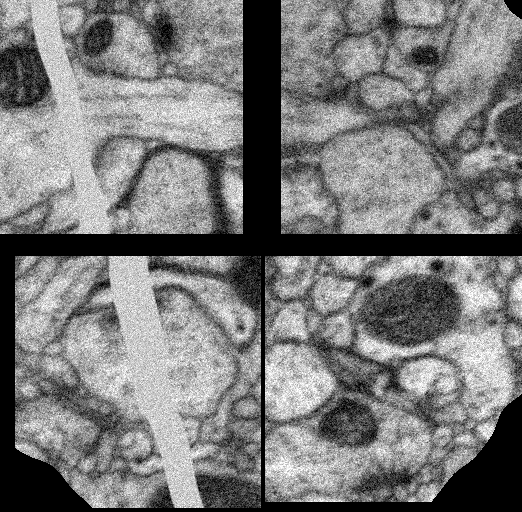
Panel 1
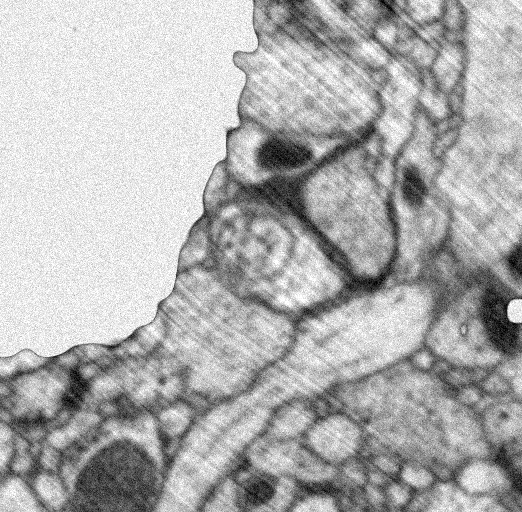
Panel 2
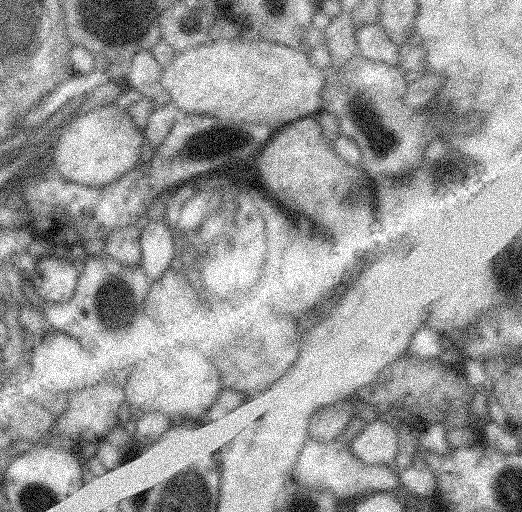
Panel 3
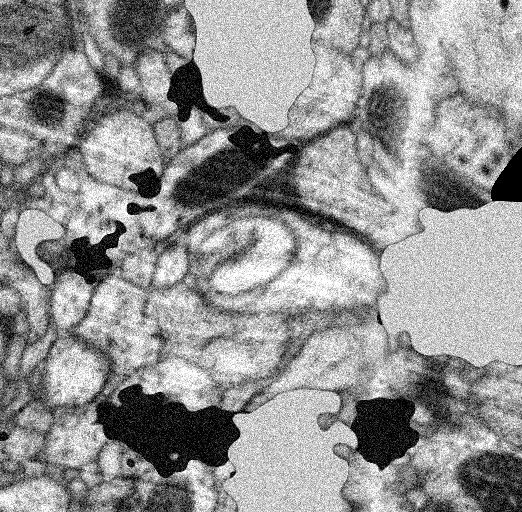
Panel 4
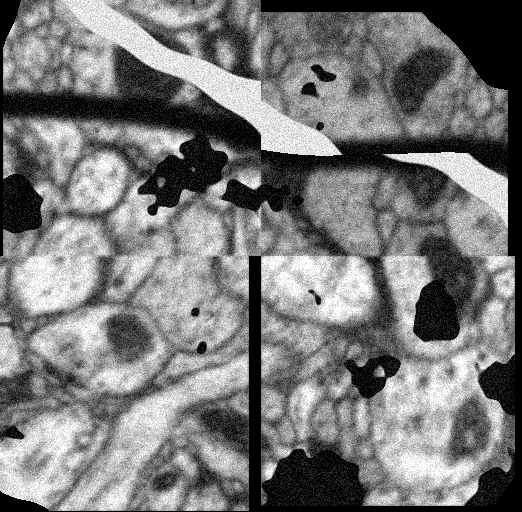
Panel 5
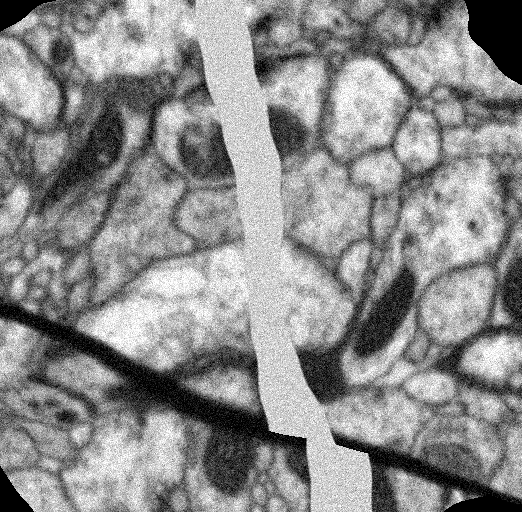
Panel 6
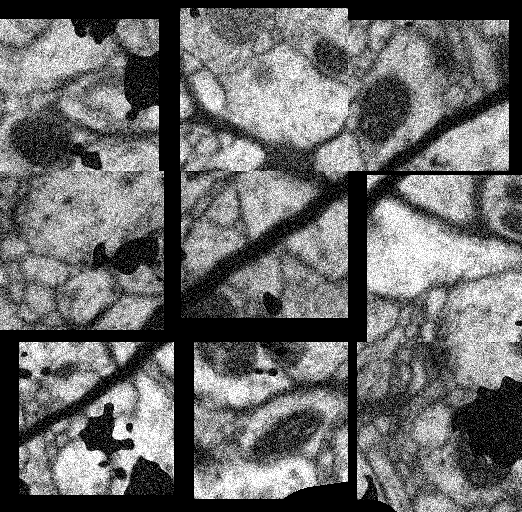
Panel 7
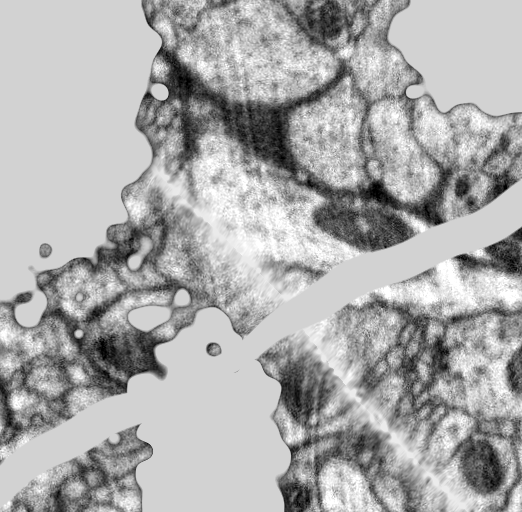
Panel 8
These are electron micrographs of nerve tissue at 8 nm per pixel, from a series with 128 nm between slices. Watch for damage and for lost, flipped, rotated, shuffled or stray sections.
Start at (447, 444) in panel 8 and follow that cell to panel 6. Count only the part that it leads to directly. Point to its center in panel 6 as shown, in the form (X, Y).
(14, 208)

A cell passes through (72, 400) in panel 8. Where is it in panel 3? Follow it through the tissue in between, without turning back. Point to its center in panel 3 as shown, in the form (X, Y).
(32, 421)

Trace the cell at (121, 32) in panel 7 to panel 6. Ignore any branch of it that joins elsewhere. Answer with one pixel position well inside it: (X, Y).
(483, 404)

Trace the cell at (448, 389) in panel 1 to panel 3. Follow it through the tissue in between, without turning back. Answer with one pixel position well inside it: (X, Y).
(58, 276)

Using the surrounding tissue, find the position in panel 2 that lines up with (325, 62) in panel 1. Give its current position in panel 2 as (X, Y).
(352, 409)

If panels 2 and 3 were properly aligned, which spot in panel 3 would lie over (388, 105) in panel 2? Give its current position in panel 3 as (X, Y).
(332, 82)

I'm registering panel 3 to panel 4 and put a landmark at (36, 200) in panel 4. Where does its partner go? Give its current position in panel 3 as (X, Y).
(3, 198)

